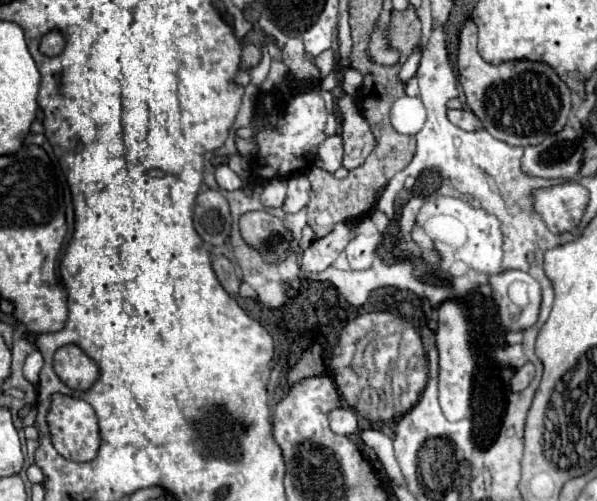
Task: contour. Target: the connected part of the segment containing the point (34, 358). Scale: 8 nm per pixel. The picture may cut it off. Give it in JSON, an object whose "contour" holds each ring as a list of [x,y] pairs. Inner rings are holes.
{"contour":[[[31,352],[25,360],[25,366],[23,366],[23,374],[27,378],[27,382],[35,384],[35,378],[39,378],[39,372],[43,368],[43,356],[41,352]]]}

